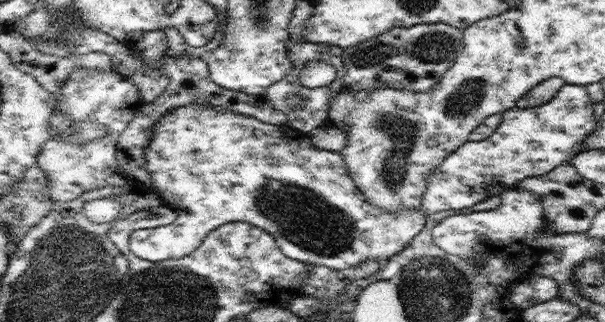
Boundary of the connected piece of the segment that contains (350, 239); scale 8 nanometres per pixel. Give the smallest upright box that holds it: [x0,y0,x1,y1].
[129,104,427,270]

